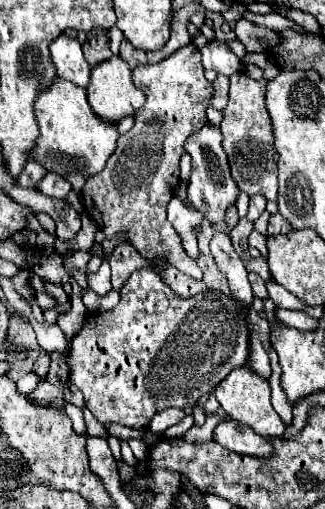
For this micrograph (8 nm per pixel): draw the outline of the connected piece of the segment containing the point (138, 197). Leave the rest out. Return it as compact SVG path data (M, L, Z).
M194 44L180 48L158 64L138 66L132 80L146 94L146 104L136 112L134 128L118 138L116 152L108 158L104 172L86 180L82 188L85 211L108 240L120 232L138 252L144 252L144 258L166 258L180 272L202 280L202 270L196 260L186 256L180 234L166 220L166 204L180 182L178 162L184 144L204 126L206 100L214 88L204 78L200 52Z

